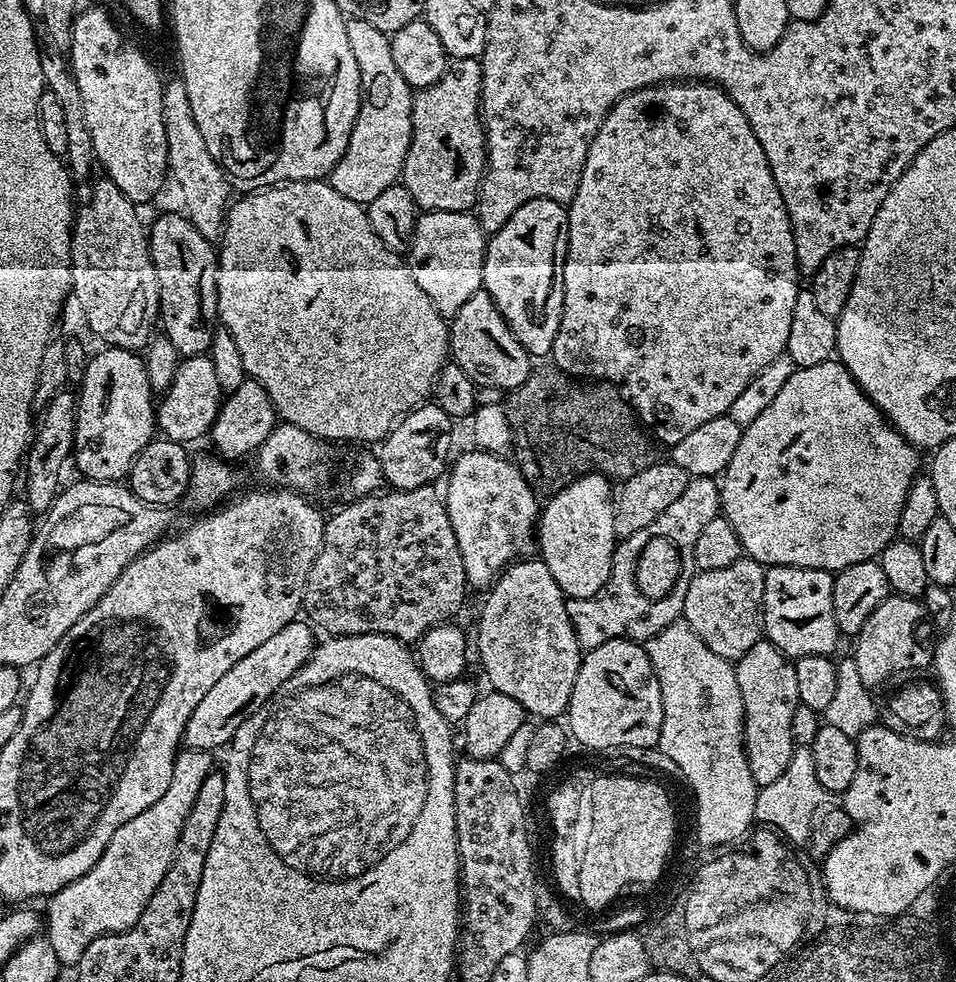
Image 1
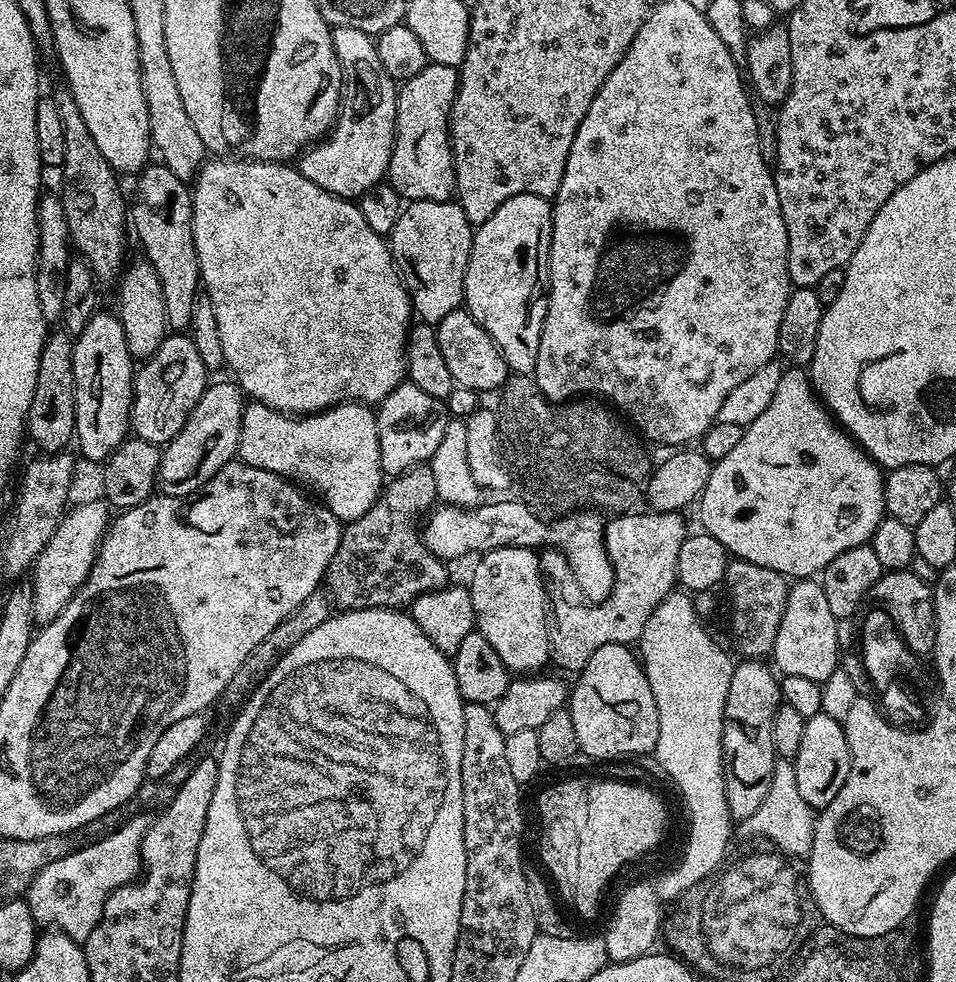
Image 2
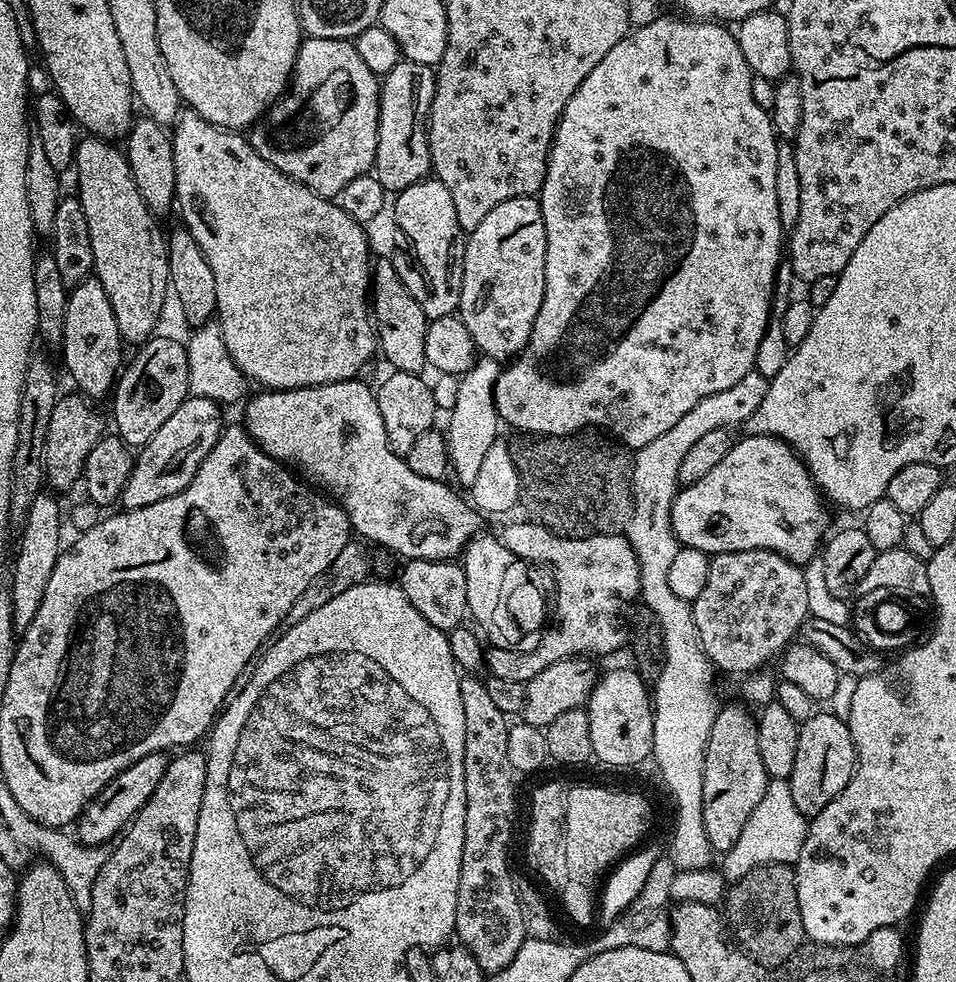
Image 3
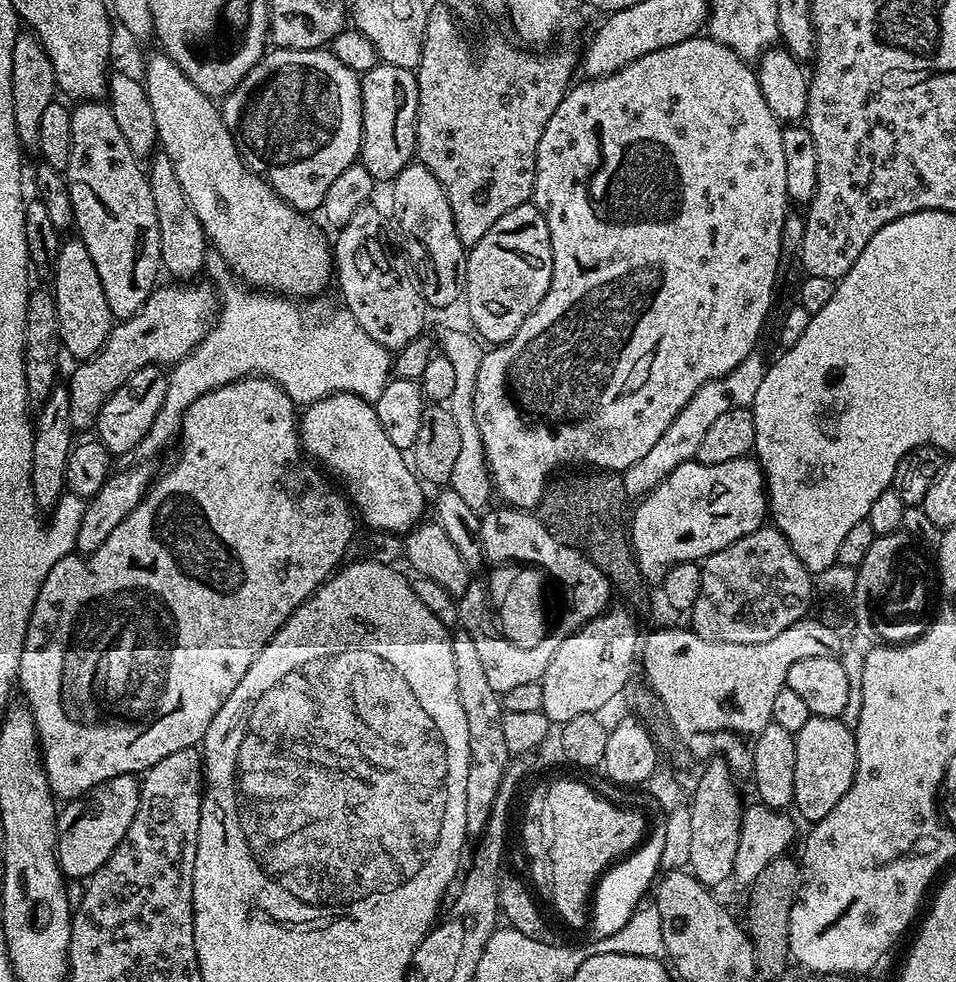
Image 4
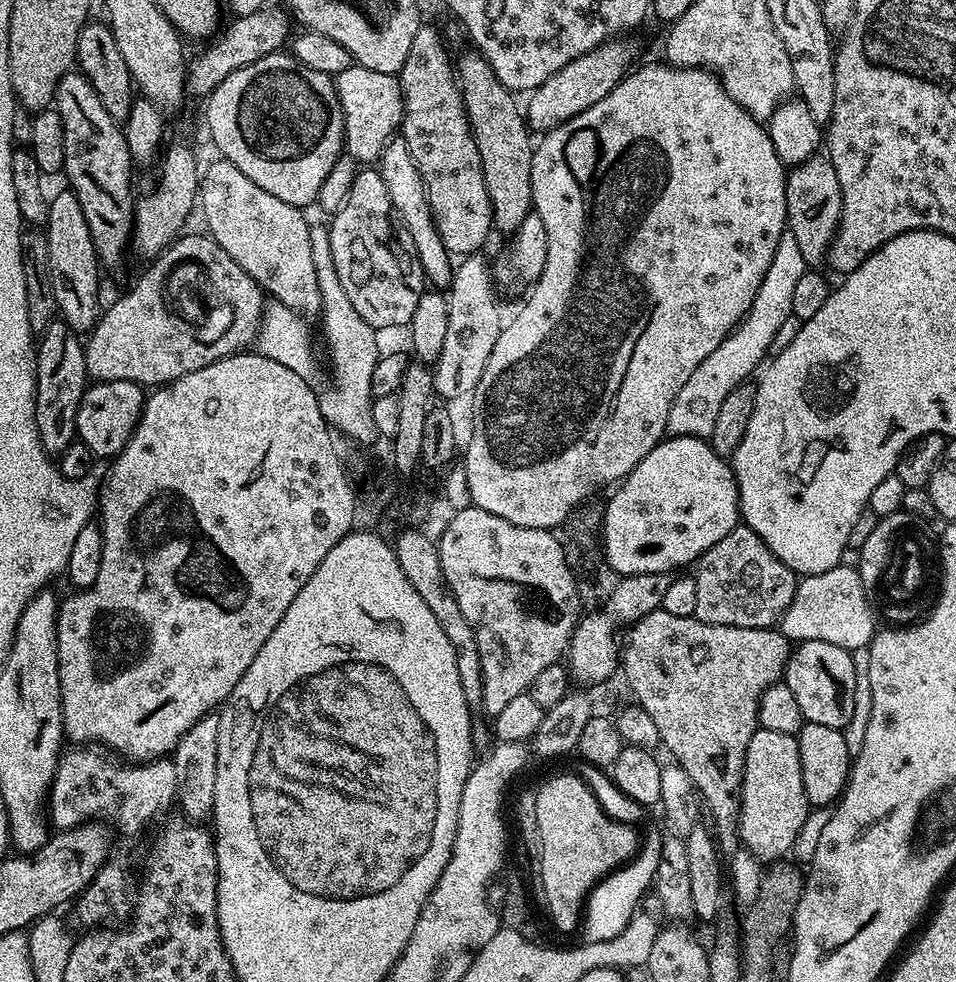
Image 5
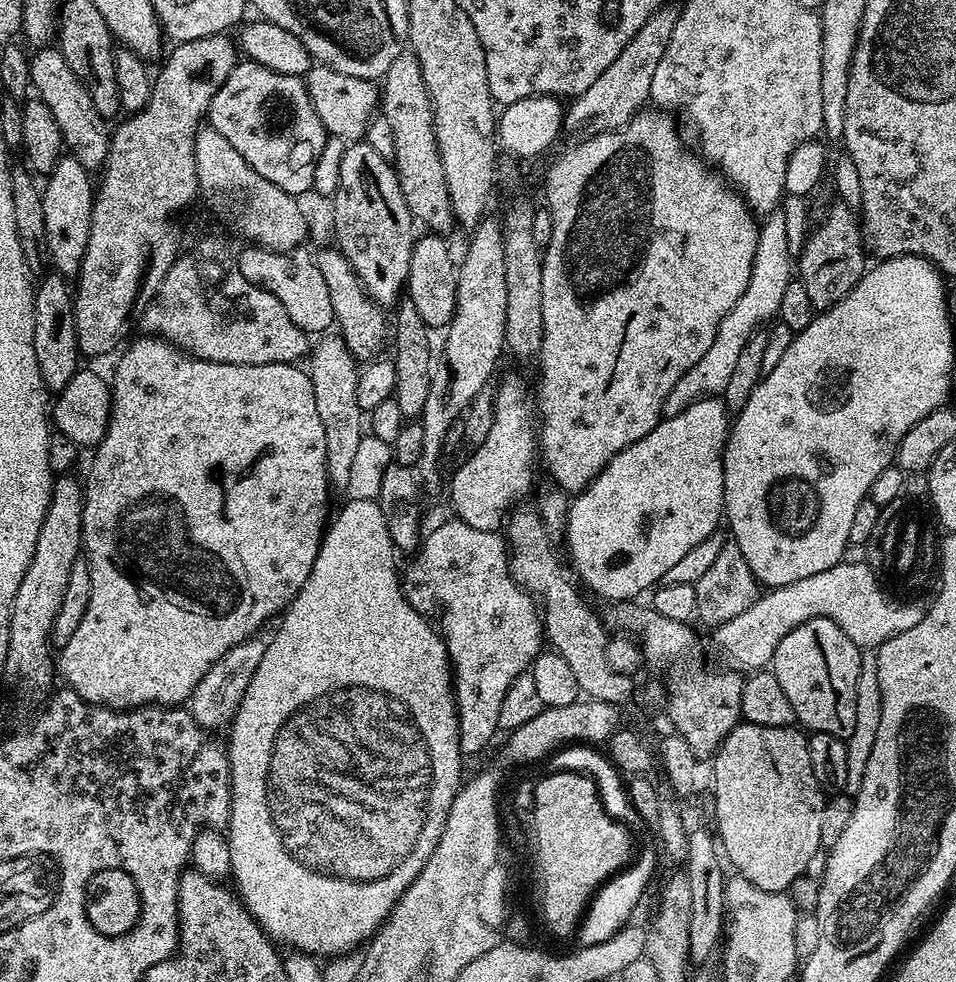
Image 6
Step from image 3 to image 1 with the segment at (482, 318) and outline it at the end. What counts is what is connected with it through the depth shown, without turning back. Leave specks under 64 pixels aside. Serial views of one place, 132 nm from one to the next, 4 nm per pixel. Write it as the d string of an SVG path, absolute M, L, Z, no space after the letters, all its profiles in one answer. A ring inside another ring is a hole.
M534 198L530 202L526 202L522 206L518 206L518 210L514 210L514 214L510 214L510 218L506 222L506 226L502 226L502 230L491 233L490 239L487 241L484 249L484 287L483 291L490 294L490 298L498 306L498 310L502 314L504 321L510 326L510 330L514 334L514 338L518 338L518 342L522 342L522 346L528 351L528 355L533 358L539 356L547 357L554 346L554 338L558 334L558 326L562 322L562 306L564 305L564 263L566 262L566 254L568 253L568 210L567 207L558 202L554 202L550 198Z

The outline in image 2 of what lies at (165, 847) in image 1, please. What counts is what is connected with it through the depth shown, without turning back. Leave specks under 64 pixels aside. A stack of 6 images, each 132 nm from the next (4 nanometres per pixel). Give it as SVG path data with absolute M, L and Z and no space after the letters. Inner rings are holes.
M136 815L129 818L114 834L110 834L110 838L102 838L102 842L94 842L82 850L58 858L58 862L50 862L50 866L46 866L36 875L34 882L30 882L26 899L37 925L51 926L55 931L64 932L71 940L77 942L83 942L86 938L90 938L90 930L94 930L94 926L98 926L98 922L102 918L106 898L110 898L110 894L116 888L120 888L123 884L133 883L141 875L140 851L150 820L149 817L144 817L147 815Z

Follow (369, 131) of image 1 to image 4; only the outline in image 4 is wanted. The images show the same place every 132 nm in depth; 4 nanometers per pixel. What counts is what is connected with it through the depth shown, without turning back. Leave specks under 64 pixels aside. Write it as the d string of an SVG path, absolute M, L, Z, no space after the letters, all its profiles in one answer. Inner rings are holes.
M273 47L271 50L265 51L264 57L242 77L238 86L234 86L234 90L223 97L222 115L224 124L234 138L236 149L240 151L240 157L244 159L244 165L252 172L258 173L287 204L305 214L315 213L315 208L316 211L323 209L326 190L330 190L334 178L338 178L338 174L342 174L342 170L346 170L346 166L357 163L360 155L360 143L362 142L360 76L354 70L342 66L342 62L338 62L338 58L334 58L334 54L327 47L311 48L310 50Z

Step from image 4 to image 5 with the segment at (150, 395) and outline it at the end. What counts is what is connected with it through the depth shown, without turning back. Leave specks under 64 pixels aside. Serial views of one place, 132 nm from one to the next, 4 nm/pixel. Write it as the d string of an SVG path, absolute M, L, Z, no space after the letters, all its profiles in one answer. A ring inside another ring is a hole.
M101 380L89 383L78 406L76 434L93 457L114 458L126 446L132 431L140 420L140 409L144 406L146 392L141 385L125 380Z

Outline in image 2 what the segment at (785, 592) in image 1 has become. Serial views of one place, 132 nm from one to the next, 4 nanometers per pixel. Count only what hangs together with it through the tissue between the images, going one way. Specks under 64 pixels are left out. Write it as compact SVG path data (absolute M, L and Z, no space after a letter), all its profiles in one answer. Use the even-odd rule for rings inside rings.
M816 578L797 579L788 589L785 612L770 653L775 671L784 676L795 674L801 678L810 678L823 685L842 660L836 624L834 614L830 614L823 583Z

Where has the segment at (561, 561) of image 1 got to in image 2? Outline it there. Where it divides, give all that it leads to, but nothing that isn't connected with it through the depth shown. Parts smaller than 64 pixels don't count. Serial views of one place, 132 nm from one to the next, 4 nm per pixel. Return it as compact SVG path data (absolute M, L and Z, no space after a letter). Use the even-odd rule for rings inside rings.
M504 498L493 499L496 500L493 504L480 502L475 507L456 507L443 503L433 507L422 524L424 545L445 562L453 562L459 556L468 556L471 552L493 552L495 548L540 550L547 546L568 559L575 587L587 603L593 606L601 604L612 593L616 575L604 545L606 520L599 511L581 510L561 520L546 521L539 520L519 499L500 499Z

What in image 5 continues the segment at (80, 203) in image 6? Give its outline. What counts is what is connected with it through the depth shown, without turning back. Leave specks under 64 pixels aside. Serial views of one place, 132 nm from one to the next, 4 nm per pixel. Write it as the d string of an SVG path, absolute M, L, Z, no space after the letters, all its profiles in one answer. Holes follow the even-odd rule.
M64 190L48 202L46 225L50 250L50 282L54 286L54 298L59 315L77 334L91 333L92 327L102 315L100 304L100 257L90 238L90 226L86 226L86 214L71 190Z

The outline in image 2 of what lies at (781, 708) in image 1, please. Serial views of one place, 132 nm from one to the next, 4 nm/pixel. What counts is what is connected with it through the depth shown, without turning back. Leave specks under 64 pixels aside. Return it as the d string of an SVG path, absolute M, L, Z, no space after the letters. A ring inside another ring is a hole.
M744 658L733 667L724 711L724 789L733 821L743 822L762 806L776 769L774 714L780 709L780 680L763 659Z

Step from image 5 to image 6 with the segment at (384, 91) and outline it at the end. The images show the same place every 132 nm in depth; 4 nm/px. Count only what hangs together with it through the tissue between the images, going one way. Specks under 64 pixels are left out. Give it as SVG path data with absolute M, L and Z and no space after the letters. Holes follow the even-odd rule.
M316 64L308 71L306 83L310 102L329 136L337 136L345 142L360 142L367 137L368 124L377 115L380 102L381 89L377 81L354 78L325 64Z

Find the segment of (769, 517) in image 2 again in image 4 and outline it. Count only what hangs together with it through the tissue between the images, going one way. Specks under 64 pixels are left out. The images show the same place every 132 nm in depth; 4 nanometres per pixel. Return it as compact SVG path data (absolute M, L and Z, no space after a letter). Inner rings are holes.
M743 456L730 462L702 464L693 458L683 460L662 482L644 493L640 504L630 512L630 543L636 554L636 565L645 581L663 581L665 569L687 560L703 562L708 556L722 550L751 532L765 527L768 510L768 489L764 483L764 471L755 459Z

